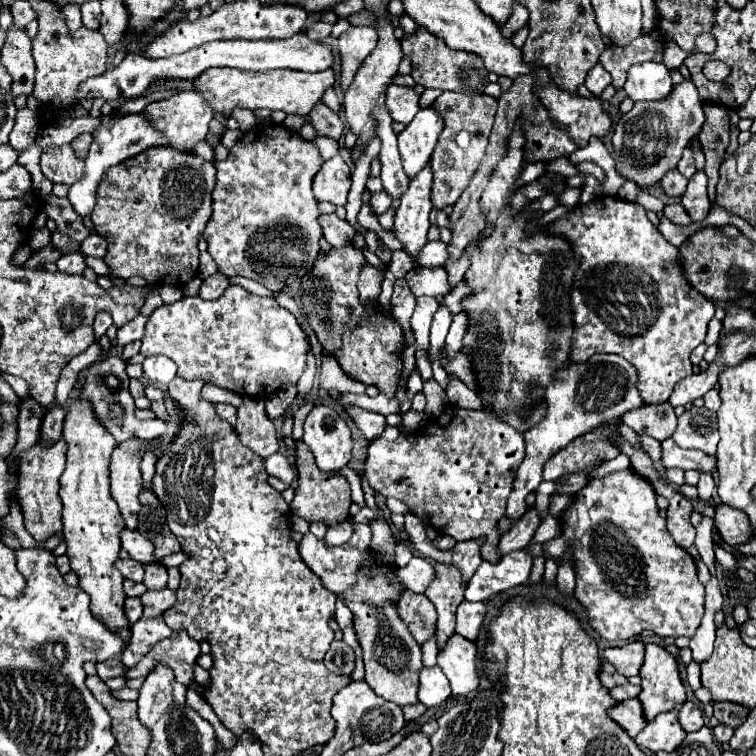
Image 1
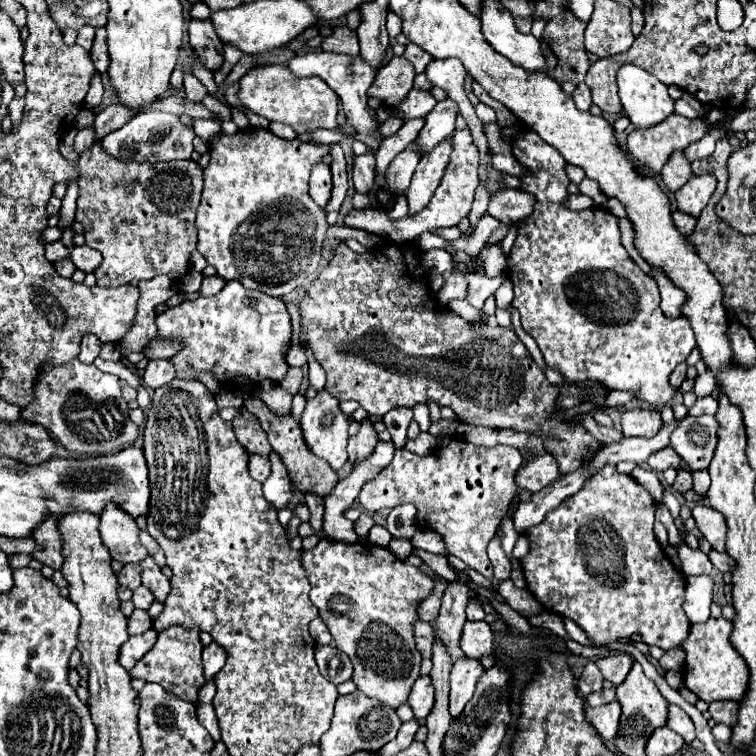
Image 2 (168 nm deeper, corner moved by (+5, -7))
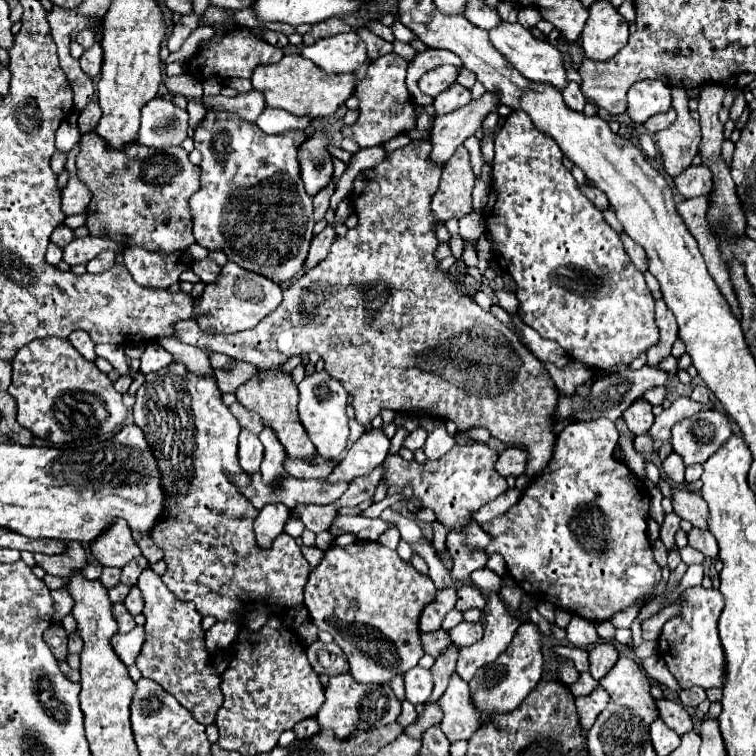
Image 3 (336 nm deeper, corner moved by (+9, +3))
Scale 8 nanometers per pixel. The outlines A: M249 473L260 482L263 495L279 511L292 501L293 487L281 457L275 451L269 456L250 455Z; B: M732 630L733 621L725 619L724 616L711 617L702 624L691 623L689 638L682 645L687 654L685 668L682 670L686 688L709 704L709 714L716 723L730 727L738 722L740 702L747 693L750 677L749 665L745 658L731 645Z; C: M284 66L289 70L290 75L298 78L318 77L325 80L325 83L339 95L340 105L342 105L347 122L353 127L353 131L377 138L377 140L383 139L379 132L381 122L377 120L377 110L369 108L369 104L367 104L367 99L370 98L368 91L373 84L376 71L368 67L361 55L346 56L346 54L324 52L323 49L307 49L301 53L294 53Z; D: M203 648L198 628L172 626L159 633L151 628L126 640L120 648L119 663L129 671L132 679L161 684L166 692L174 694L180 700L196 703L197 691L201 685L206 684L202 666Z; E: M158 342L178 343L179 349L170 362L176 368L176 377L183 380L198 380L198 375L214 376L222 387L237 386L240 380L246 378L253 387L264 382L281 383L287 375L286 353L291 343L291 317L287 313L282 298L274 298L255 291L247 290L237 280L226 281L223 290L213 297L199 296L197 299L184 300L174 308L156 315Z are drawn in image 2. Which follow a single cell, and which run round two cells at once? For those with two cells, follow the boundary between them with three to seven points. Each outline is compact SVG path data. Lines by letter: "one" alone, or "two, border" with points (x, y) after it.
A: two, border (268, 456), (271, 470), (262, 484)
B: two, border (739, 703), (734, 700), (717, 700), (709, 704)
C: one
D: two, border (158, 633), (150, 649), (130, 670)
E: one

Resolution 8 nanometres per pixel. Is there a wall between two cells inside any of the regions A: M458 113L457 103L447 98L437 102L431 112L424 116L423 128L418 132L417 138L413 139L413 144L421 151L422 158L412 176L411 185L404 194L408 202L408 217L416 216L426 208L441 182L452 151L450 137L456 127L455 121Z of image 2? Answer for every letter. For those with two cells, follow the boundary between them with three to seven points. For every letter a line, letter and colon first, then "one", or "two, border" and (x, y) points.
A: two, border (449, 137), (443, 139), (422, 155)

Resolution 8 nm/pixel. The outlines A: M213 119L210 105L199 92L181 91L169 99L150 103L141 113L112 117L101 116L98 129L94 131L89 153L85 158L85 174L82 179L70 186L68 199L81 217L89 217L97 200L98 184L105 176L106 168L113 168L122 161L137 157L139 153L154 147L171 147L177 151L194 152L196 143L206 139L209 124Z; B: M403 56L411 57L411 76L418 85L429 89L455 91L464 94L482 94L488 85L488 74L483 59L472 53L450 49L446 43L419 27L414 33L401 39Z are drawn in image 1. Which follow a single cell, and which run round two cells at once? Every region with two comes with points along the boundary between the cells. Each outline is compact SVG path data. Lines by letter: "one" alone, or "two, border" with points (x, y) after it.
A: two, border (143, 112), (150, 118), (152, 124), (170, 141), (169, 144), (171, 146)
B: one

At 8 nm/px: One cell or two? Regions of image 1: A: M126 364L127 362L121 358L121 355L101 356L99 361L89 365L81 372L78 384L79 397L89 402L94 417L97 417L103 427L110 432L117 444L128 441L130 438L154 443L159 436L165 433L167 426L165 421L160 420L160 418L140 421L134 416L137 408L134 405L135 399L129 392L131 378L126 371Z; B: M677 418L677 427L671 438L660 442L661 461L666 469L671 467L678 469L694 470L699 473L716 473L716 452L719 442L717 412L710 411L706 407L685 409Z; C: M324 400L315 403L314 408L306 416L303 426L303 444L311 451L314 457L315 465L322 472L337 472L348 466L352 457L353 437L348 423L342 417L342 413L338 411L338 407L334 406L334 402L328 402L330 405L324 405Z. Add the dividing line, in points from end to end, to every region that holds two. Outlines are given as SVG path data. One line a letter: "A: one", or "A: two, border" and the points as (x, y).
A: one
B: two, border (671, 437), (679, 446), (698, 448), (705, 454), (715, 456)
C: one

